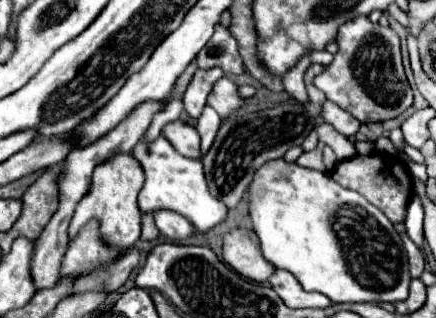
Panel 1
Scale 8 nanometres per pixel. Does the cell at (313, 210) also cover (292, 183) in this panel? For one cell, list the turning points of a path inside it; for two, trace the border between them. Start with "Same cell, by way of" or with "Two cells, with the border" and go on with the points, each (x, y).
Same cell, by way of (302, 191)

